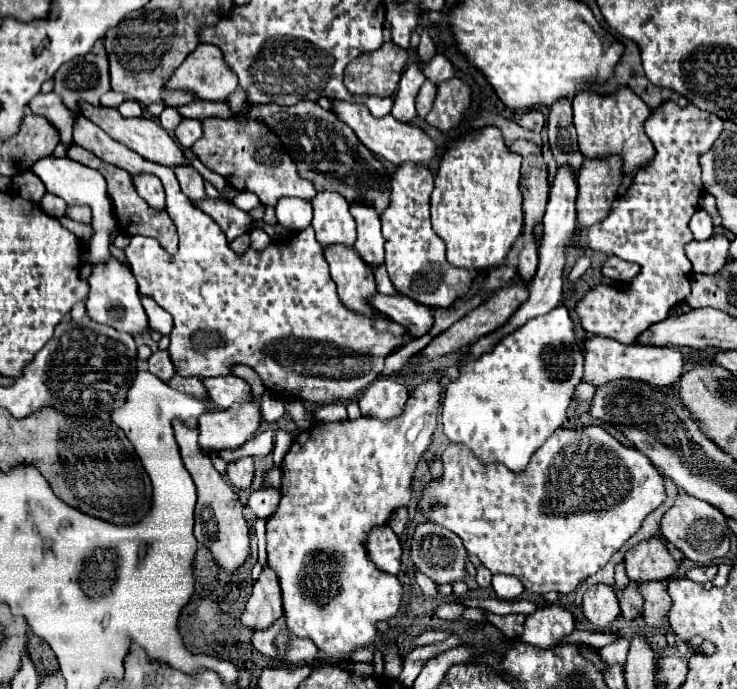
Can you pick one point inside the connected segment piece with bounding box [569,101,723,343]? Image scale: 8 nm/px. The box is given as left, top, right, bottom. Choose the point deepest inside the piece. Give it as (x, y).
(649, 224)

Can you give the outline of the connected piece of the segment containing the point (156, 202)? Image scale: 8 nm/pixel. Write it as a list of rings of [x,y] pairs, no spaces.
[[[147,173],[135,175],[133,187],[135,187],[137,195],[141,195],[141,199],[147,201],[149,207],[153,207],[153,209],[165,207],[165,191],[161,187],[161,181],[155,175],[147,175]]]

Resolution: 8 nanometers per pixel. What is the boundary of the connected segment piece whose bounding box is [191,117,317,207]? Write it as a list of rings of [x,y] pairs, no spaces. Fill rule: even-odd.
[[[213,117],[203,123],[203,137],[193,143],[191,151],[211,171],[225,177],[235,191],[255,193],[263,205],[275,207],[281,197],[301,197],[311,201],[315,187],[311,181],[299,177],[295,161],[285,153],[279,137],[261,121],[237,121],[235,117]]]

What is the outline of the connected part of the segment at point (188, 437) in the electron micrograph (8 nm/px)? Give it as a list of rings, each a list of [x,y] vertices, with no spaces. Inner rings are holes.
[[[173,419],[173,431],[175,431],[175,439],[179,443],[181,449],[181,457],[183,463],[187,467],[187,471],[191,473],[195,487],[197,487],[197,507],[195,507],[195,537],[197,541],[203,545],[207,545],[215,557],[215,561],[229,573],[237,571],[247,555],[249,555],[249,527],[243,519],[241,513],[241,503],[233,491],[233,487],[217,473],[217,469],[213,467],[209,455],[201,449],[197,437],[199,431],[197,429],[189,429],[183,421]]]

